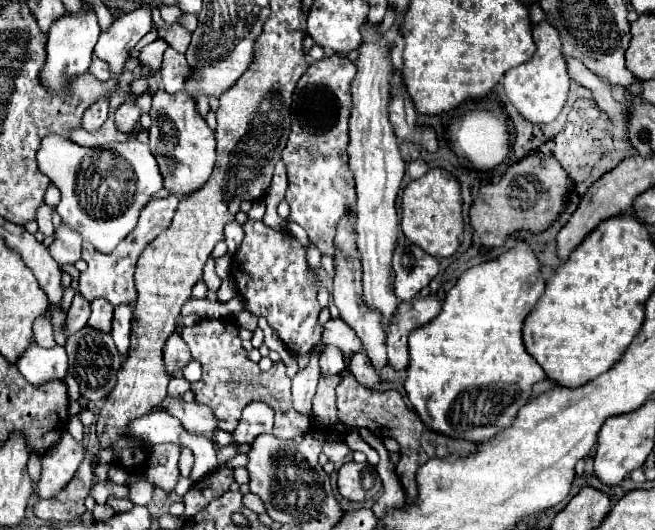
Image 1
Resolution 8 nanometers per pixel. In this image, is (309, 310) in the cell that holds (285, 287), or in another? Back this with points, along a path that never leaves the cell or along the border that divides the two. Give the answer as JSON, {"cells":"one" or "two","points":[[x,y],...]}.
{"cells":"one","points":[[287,302]]}

